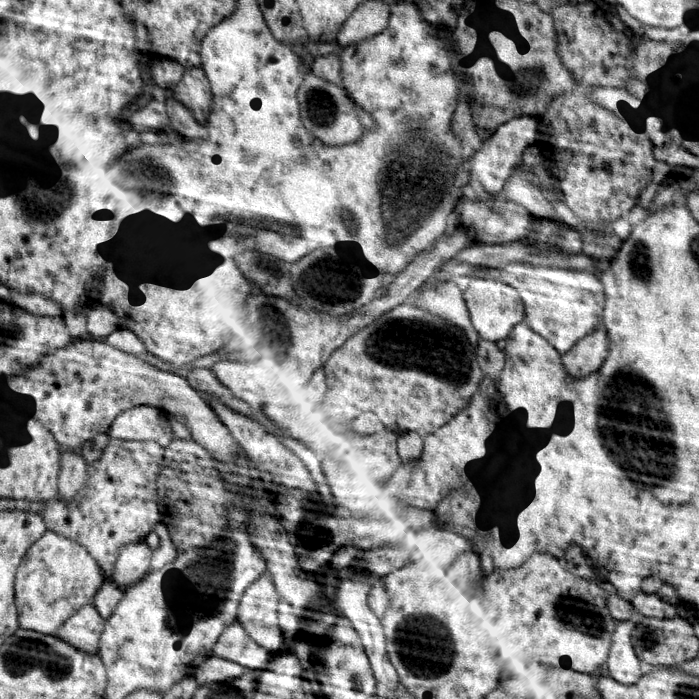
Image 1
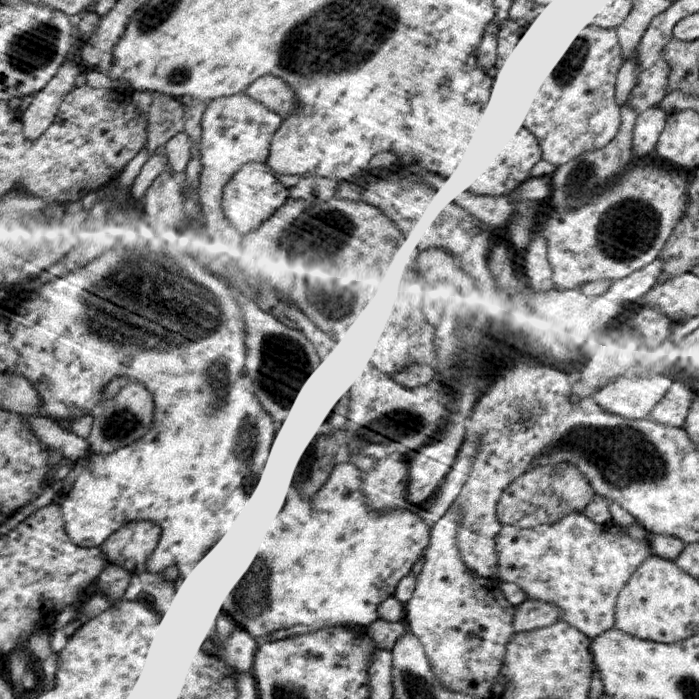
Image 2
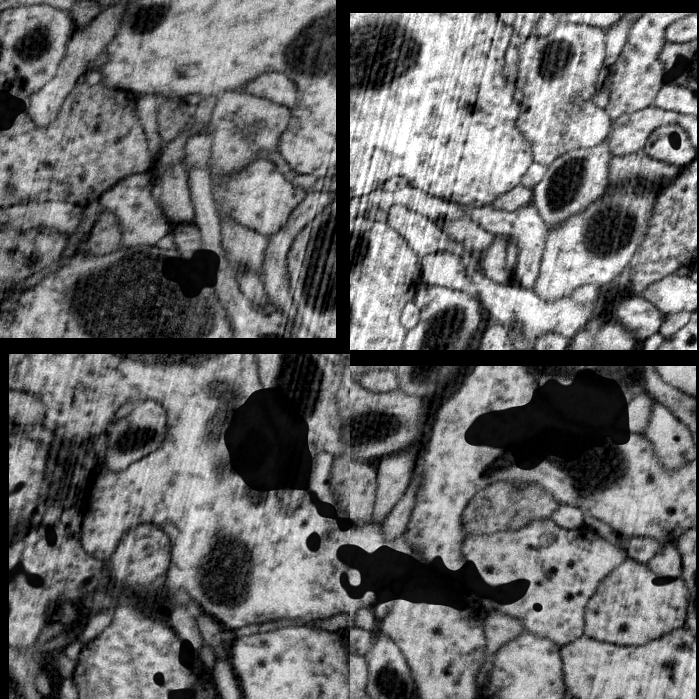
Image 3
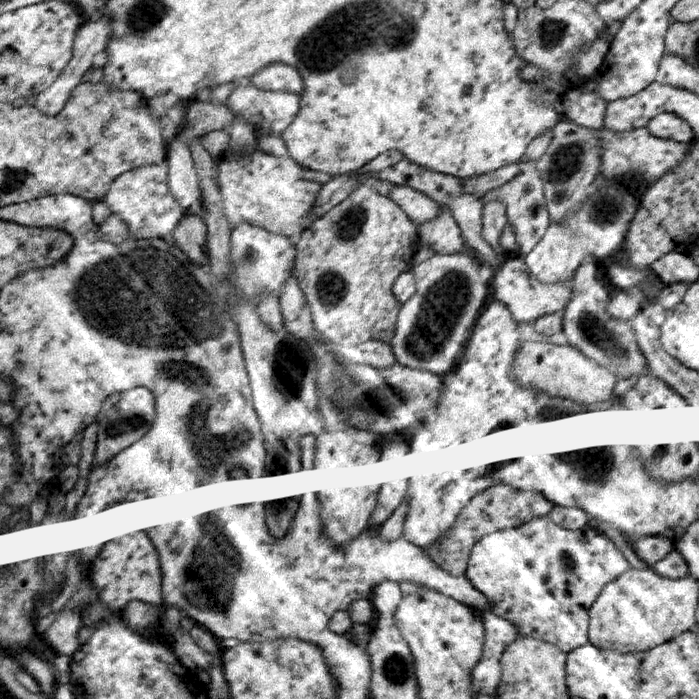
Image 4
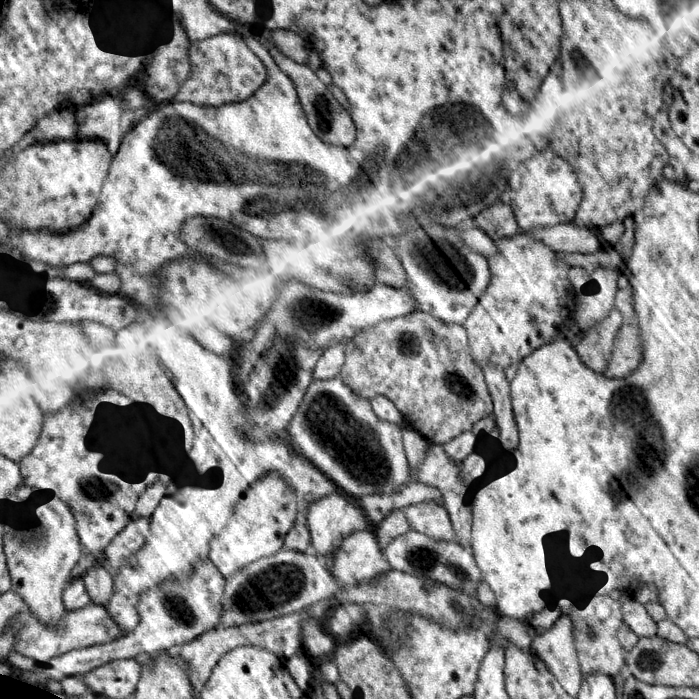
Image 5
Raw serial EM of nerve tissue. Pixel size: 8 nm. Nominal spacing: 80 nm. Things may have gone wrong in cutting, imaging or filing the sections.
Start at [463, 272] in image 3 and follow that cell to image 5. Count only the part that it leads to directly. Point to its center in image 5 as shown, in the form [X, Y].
[437, 471]

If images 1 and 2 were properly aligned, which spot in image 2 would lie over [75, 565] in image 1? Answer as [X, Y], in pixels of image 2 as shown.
[641, 587]

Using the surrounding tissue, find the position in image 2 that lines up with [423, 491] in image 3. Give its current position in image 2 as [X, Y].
[455, 489]

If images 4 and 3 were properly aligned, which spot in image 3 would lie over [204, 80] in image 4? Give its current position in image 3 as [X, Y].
[193, 86]

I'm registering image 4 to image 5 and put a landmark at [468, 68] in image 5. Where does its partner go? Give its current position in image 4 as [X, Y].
[38, 300]

